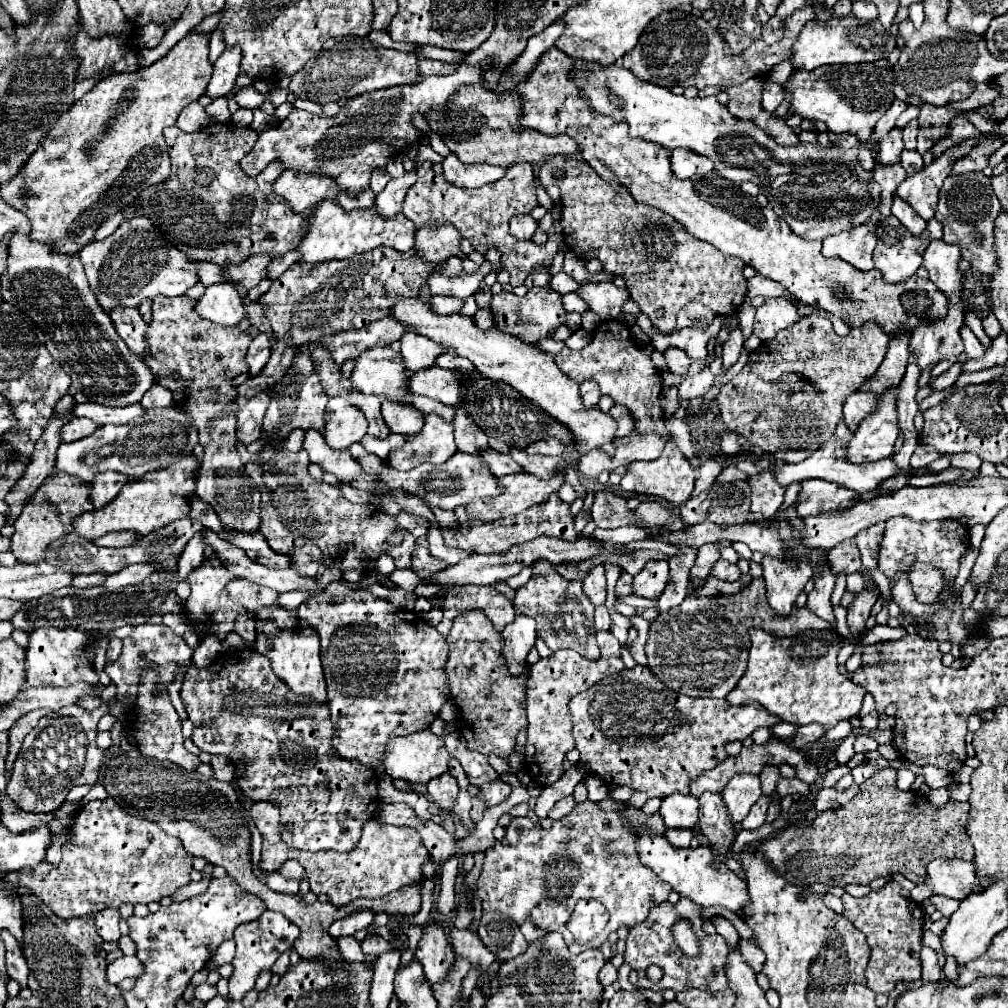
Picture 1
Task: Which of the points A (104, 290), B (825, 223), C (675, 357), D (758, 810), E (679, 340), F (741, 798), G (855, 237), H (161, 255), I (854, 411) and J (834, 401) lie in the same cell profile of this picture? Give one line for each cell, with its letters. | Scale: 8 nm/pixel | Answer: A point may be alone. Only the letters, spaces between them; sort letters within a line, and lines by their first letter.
A H
B
C
D
E
F
G
I
J

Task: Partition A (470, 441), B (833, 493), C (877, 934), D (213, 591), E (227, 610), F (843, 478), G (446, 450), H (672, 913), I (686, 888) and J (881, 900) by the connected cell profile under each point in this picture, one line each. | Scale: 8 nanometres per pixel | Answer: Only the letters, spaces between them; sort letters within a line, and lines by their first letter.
A
B
C J
D E
F
G
H
I

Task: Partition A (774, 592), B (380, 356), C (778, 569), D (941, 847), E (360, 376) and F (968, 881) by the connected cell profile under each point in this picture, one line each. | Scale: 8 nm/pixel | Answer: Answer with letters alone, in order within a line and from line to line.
A C
B E
D
F

